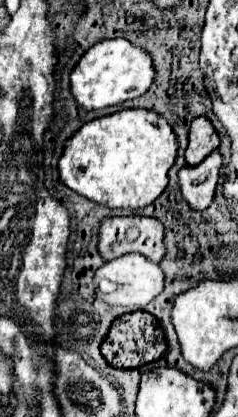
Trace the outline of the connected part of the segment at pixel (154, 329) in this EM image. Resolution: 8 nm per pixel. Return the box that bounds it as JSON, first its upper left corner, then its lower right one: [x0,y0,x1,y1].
[100,312,166,368]

